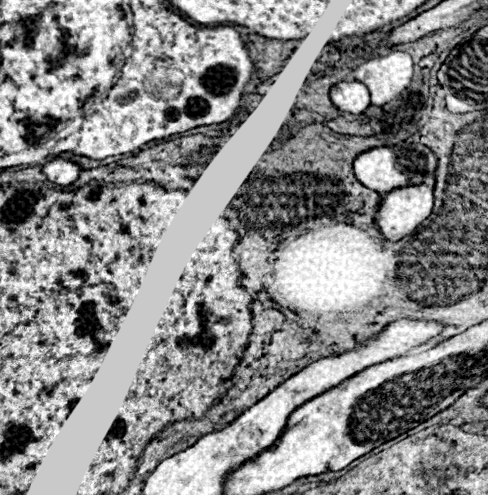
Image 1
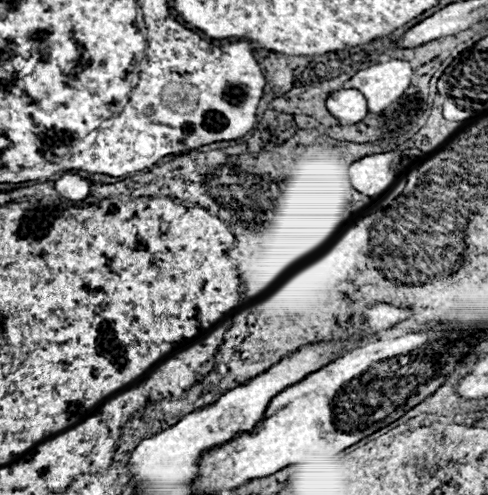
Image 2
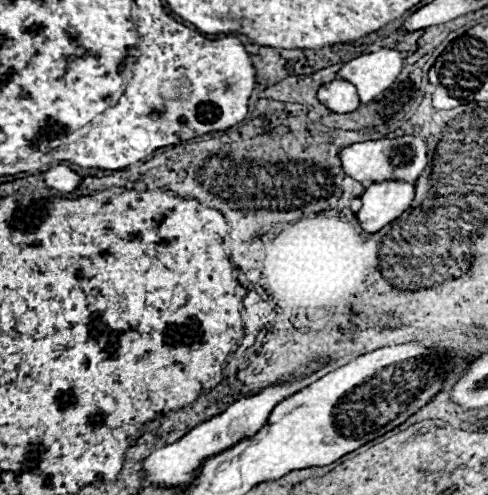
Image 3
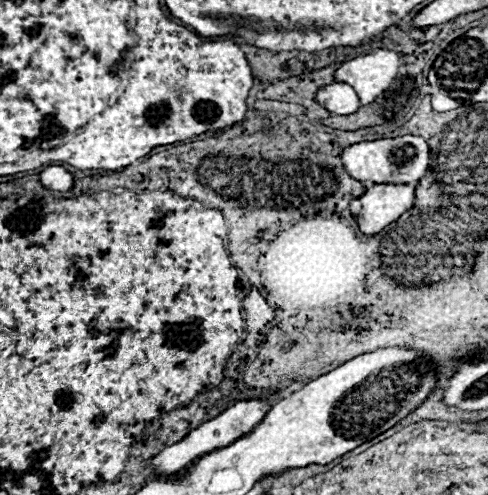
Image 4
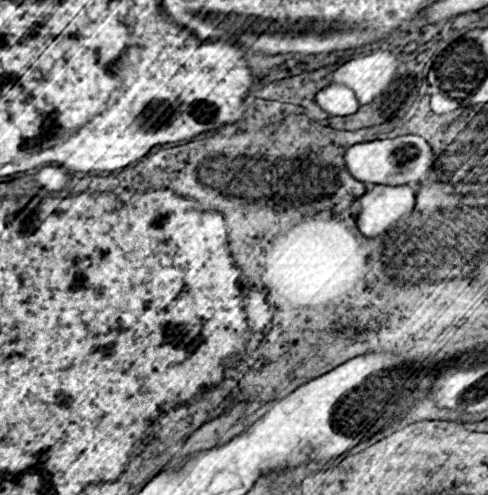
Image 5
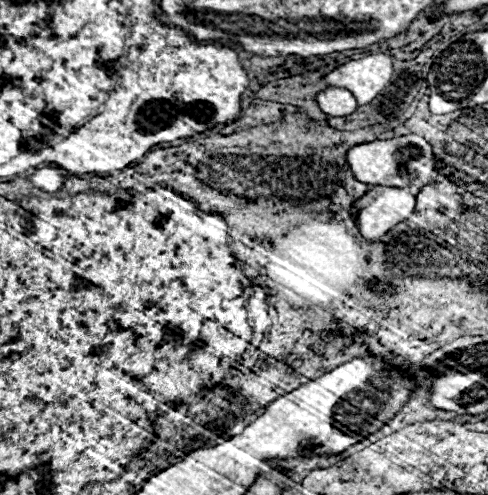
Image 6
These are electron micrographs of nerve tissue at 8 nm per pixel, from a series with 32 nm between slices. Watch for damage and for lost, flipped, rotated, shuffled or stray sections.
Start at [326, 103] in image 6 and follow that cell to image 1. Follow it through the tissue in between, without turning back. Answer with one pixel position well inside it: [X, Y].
[353, 99]

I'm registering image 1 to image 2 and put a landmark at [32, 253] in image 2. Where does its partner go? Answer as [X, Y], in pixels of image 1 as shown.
[14, 236]

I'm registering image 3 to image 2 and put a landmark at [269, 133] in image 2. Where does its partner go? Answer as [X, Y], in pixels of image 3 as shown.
[262, 122]

